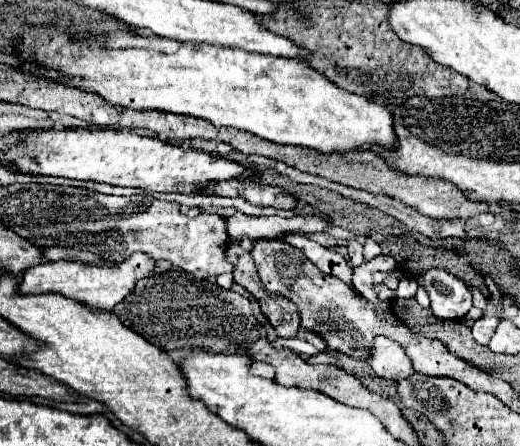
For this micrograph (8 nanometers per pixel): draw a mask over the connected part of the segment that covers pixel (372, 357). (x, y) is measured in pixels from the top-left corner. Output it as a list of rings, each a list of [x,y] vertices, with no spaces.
[[[374,337],[374,347],[368,351],[366,363],[378,377],[392,381],[406,379],[410,373],[414,373],[404,349],[388,337]]]

